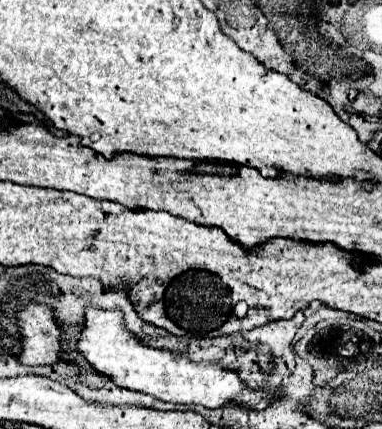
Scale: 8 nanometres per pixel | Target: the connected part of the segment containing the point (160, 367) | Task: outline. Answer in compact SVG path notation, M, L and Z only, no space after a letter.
M89 307L85 311L85 329L79 339L77 349L85 359L103 375L109 375L117 385L133 391L141 391L171 403L199 403L207 409L217 409L225 403L241 403L249 409L265 409L275 395L253 391L241 383L241 379L215 365L191 363L185 357L171 355L169 351L153 349L137 341L123 325L123 315L119 311L101 311Z

